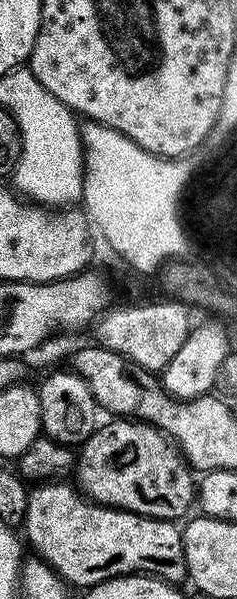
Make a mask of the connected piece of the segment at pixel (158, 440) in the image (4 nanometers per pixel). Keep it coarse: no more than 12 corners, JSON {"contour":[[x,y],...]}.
{"contour":[[111,418],[78,449],[80,493],[182,521],[197,480],[170,436]]}

